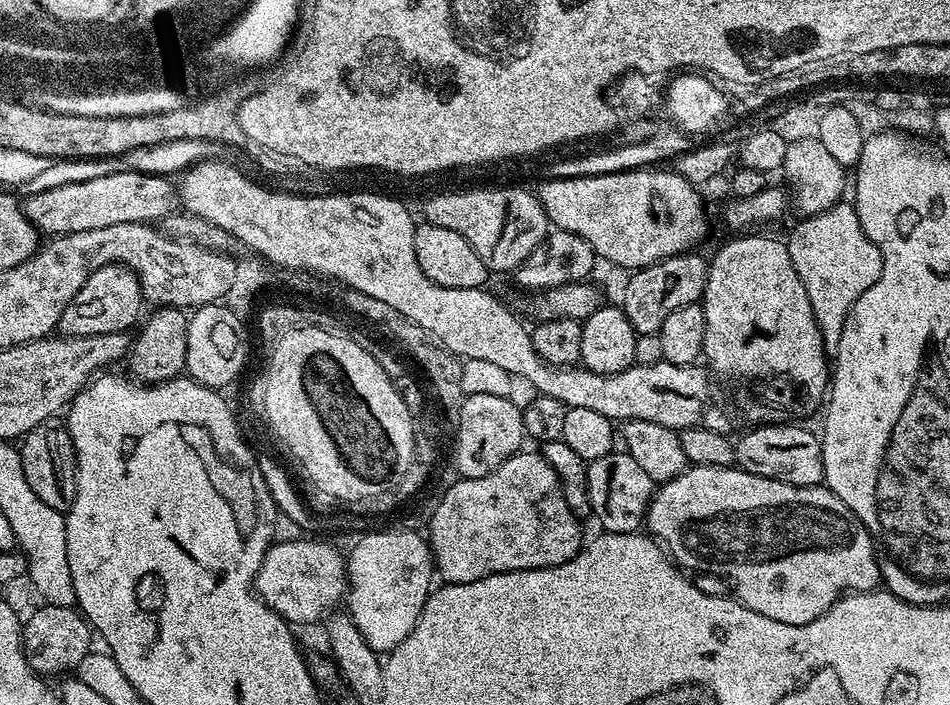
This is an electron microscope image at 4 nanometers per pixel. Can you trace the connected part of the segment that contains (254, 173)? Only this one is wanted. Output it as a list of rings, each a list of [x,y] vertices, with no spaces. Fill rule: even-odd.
[[[182,134],[173,141],[157,142],[150,146],[139,146],[137,149],[126,150],[119,156],[107,156],[104,159],[57,159],[53,166],[41,171],[34,178],[26,182],[18,182],[14,186],[17,197],[27,198],[50,190],[52,187],[66,186],[67,183],[86,182],[87,179],[102,178],[104,175],[115,172],[145,172],[151,176],[179,177],[194,165],[204,160],[221,160],[224,163],[235,163],[236,169],[244,176],[262,184],[265,187],[276,190],[276,182],[271,175],[267,175],[260,162],[249,152],[240,150],[230,142],[222,142],[221,139],[200,138],[194,135]]]

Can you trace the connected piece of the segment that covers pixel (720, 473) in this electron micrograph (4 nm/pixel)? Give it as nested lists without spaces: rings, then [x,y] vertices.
[[[697,464],[685,468],[682,474],[678,474],[670,482],[659,485],[655,489],[648,507],[646,528],[653,537],[658,538],[659,543],[663,545],[668,555],[681,569],[687,570],[689,573],[696,571],[709,572],[712,576],[728,575],[728,584],[736,591],[733,592],[735,599],[745,604],[750,610],[754,610],[774,622],[782,622],[790,626],[814,624],[819,616],[826,614],[835,606],[836,601],[841,596],[854,592],[870,592],[881,583],[880,561],[876,541],[866,530],[866,526],[848,509],[846,502],[842,502],[842,498],[838,498],[826,486],[799,488],[786,482],[755,476],[735,466],[716,467],[708,464]]]

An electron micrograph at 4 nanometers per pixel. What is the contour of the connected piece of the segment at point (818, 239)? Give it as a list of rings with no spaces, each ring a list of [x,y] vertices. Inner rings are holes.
[[[851,203],[835,204],[817,216],[804,216],[801,221],[786,236],[790,262],[794,262],[794,270],[798,270],[802,286],[806,286],[806,298],[810,298],[810,310],[814,310],[825,351],[832,354],[842,338],[842,326],[846,326],[854,302],[878,282],[882,274],[882,254],[878,246],[866,238]]]

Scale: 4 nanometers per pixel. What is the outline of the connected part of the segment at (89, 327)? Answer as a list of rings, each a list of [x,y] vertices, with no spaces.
[[[107,264],[86,278],[82,290],[78,290],[78,294],[74,294],[66,306],[58,328],[66,336],[101,336],[111,332],[128,332],[137,327],[141,319],[140,307],[145,307],[145,304],[136,274],[123,264]]]

